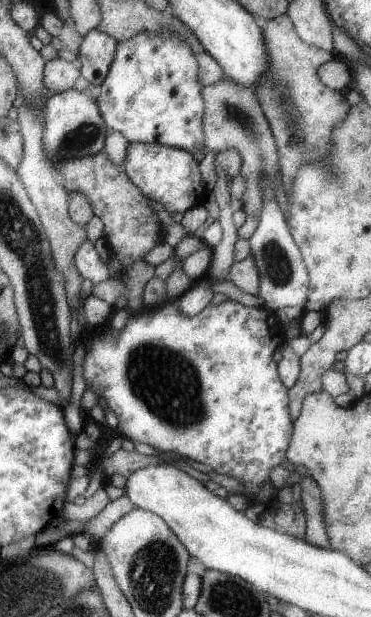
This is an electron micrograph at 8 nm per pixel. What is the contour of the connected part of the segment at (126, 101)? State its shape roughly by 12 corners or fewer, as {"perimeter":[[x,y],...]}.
{"perimeter":[[176,31],[117,44],[110,131],[203,157],[197,55]]}

